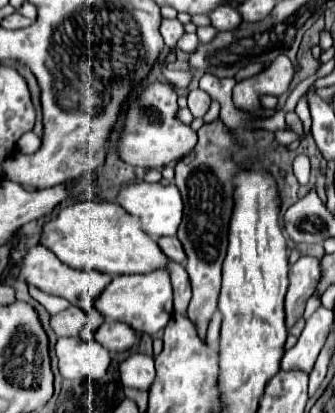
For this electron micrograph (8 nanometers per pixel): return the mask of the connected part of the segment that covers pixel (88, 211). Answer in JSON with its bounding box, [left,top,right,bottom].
[39,201,191,313]

